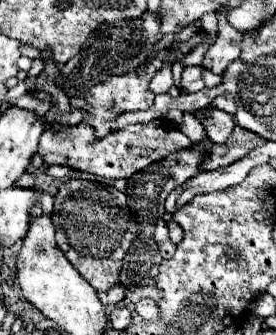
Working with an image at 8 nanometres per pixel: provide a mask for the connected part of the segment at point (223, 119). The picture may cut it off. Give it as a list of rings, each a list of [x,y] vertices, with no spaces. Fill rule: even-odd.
[[[212,107],[212,109],[200,109],[200,111],[192,111],[194,117],[204,125],[206,129],[206,135],[212,143],[216,145],[222,145],[226,143],[226,139],[230,137],[232,129],[236,127],[234,123],[234,117]]]

